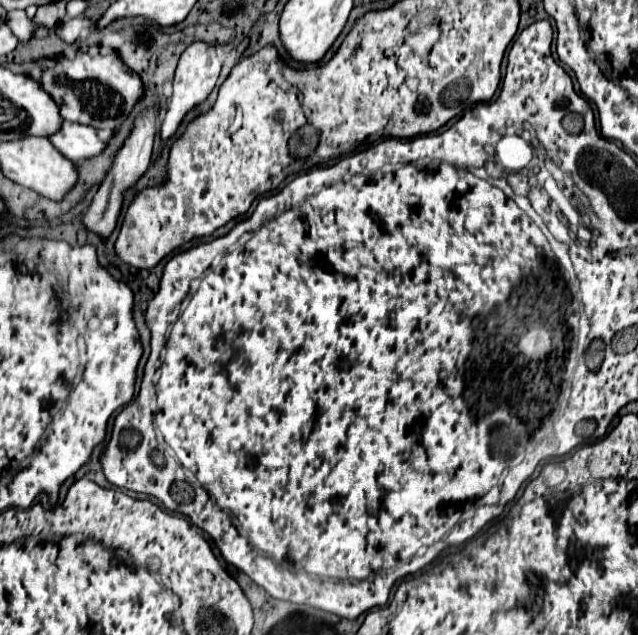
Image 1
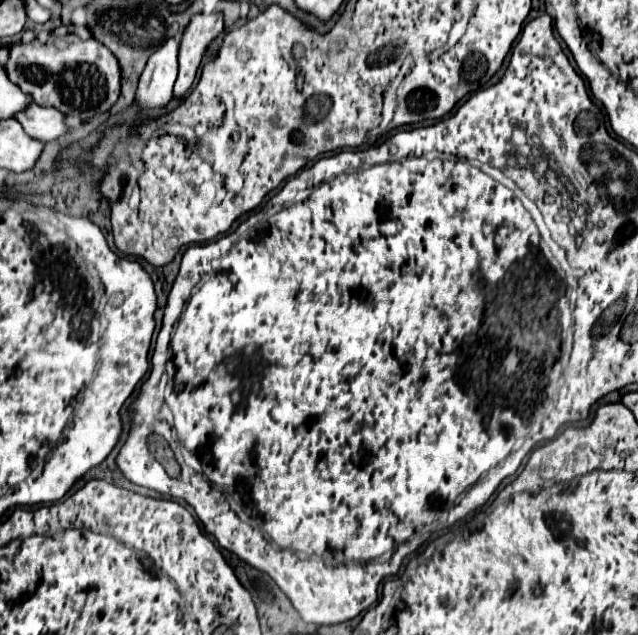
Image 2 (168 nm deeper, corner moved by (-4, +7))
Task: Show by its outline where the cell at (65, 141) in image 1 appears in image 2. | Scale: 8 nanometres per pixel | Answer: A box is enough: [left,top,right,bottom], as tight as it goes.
[16,104,70,142]

